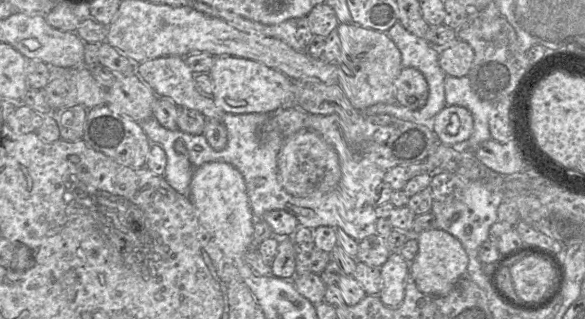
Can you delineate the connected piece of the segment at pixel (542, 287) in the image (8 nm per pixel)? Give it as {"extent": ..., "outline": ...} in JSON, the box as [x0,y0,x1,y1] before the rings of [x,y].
{"extent":[510,254,558,301],"outline":[[[539,254],[513,263],[510,275],[517,296],[524,301],[536,301],[550,294],[558,278],[553,262]]]}

